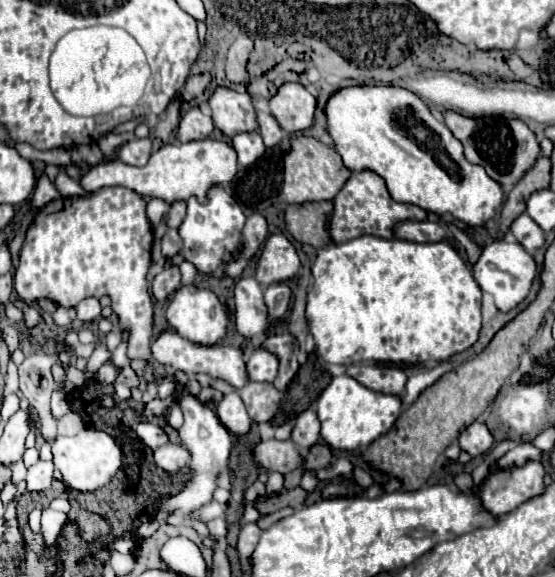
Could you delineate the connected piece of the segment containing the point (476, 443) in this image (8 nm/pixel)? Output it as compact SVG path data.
M475 420L471 426L467 426L461 436L459 436L459 446L461 450L469 452L471 456L481 456L487 454L493 448L493 436L483 424L483 420Z

